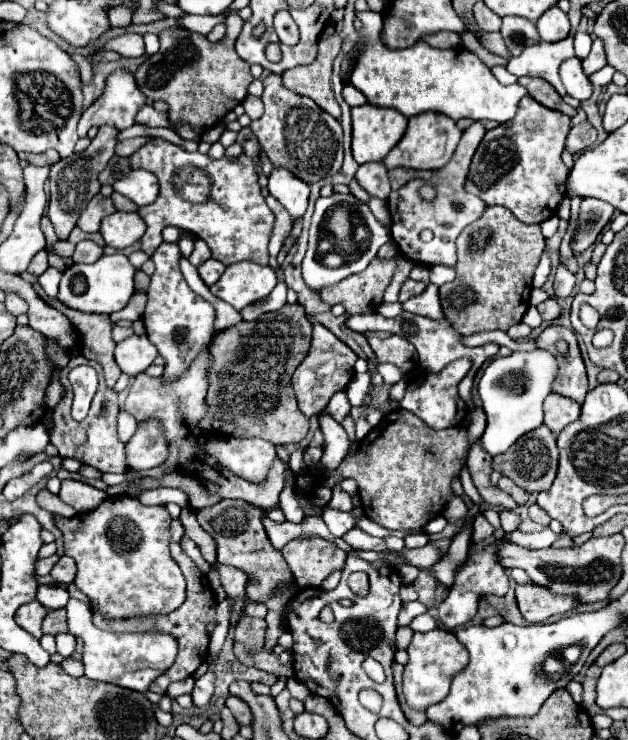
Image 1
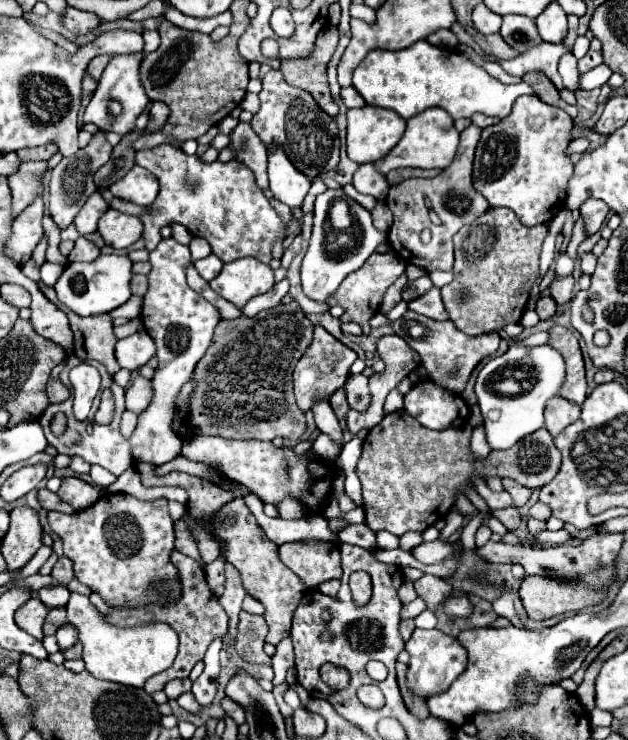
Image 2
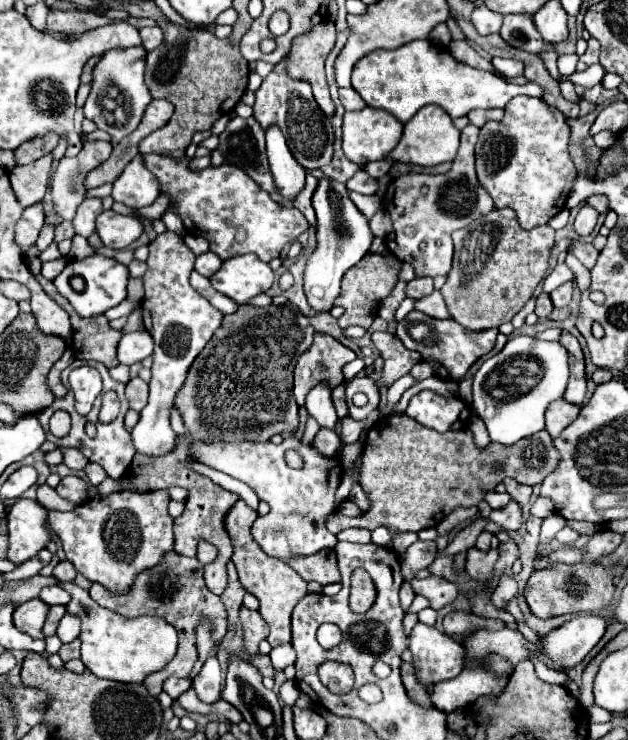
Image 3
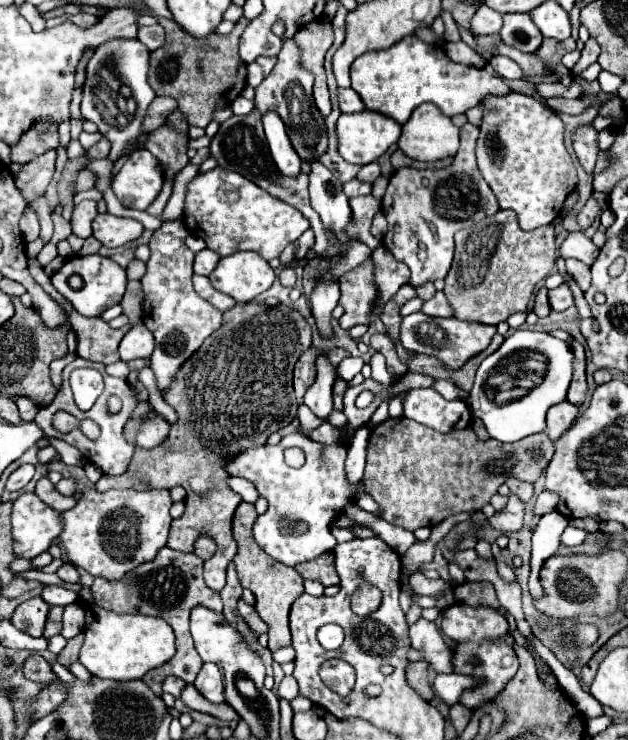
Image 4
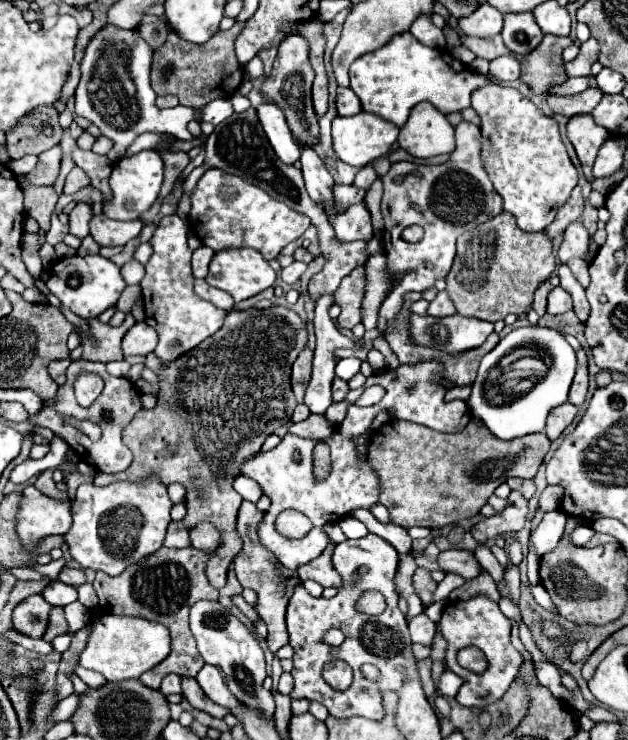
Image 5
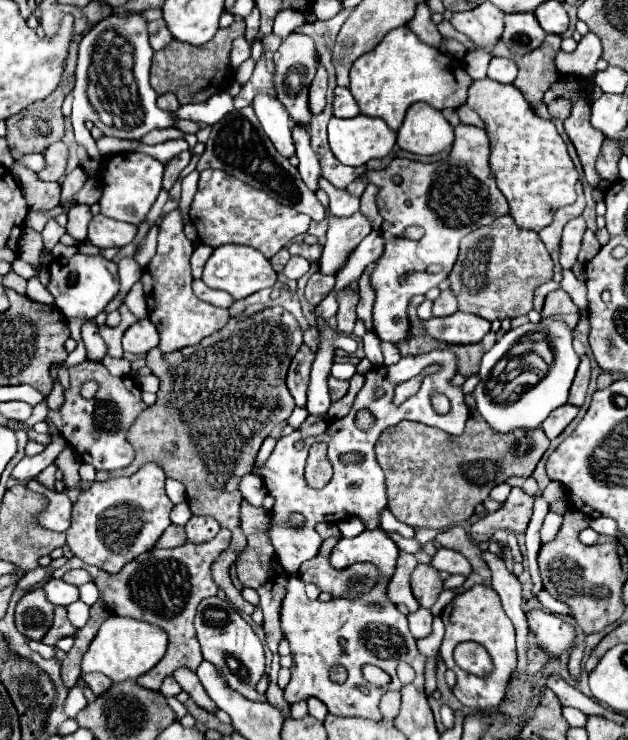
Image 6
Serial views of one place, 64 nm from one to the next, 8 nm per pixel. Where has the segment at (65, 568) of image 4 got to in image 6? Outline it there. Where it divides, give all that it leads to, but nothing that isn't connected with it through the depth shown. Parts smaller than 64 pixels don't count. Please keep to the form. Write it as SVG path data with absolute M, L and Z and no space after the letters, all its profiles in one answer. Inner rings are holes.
M70 570L70 572L66 572L66 574L64 574L64 580L66 580L68 584L82 586L82 584L90 582L92 578L90 578L90 574L88 574L86 570Z

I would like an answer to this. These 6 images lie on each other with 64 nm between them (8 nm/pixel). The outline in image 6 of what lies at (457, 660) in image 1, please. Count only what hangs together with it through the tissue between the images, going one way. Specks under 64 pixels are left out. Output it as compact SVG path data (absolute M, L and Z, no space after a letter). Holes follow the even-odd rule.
M420 608L418 612L408 614L408 622L410 622L410 632L416 640L430 636L432 632L432 614L426 608Z

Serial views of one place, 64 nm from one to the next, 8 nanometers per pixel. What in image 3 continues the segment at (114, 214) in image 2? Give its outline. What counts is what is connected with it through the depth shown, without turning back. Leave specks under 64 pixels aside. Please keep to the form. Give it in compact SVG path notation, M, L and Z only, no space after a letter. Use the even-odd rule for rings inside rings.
M106 210L96 220L96 232L100 234L104 246L122 250L138 240L144 228L136 216L124 216L116 214L114 210Z

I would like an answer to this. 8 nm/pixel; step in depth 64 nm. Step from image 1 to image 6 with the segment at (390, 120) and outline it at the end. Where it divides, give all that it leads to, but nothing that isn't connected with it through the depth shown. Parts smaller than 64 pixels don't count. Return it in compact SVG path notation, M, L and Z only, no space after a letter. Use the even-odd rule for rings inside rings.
M358 114L356 118L332 118L328 124L328 140L334 156L346 166L364 166L372 158L384 158L396 144L396 132L382 120L366 114Z

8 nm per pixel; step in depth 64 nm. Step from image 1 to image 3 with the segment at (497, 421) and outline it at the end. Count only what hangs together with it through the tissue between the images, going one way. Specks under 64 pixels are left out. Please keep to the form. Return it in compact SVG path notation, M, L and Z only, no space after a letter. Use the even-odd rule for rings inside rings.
M514 336L508 340L504 350L492 358L488 358L480 370L474 374L474 410L484 420L490 440L502 446L512 446L514 442L532 436L540 430L544 430L544 412L552 400L558 400L564 396L566 384L568 384L568 354L558 342L540 342L532 336ZM512 356L528 356L534 360L540 360L542 378L540 384L532 386L528 390L526 380L520 384L520 374L514 382L514 376L508 378L508 358ZM506 386L516 386L516 390L508 390Z

